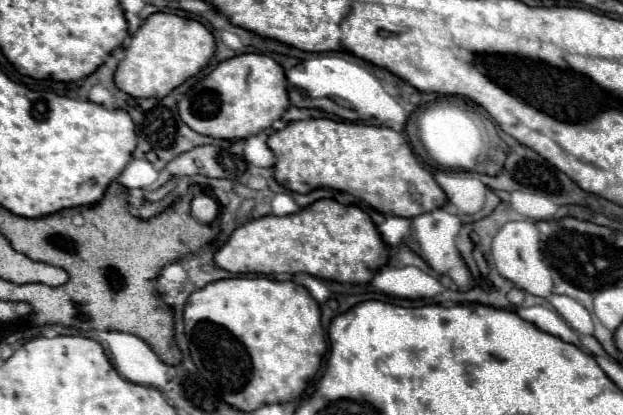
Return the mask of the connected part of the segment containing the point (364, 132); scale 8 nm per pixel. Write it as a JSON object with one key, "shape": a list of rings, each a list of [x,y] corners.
{"shape":[[[309,118],[287,124],[267,138],[275,152],[275,180],[291,192],[309,194],[317,188],[343,190],[371,208],[413,218],[447,204],[447,196],[435,182],[435,176],[419,166],[405,138],[387,126],[367,126],[339,122],[331,118]]]}

